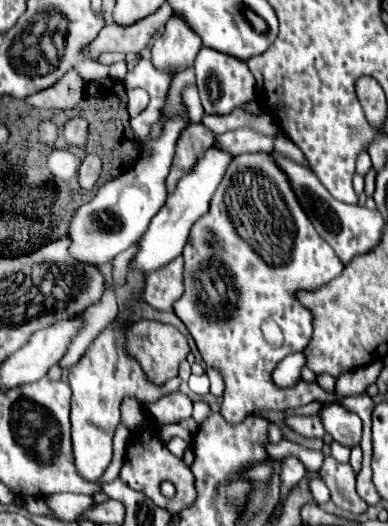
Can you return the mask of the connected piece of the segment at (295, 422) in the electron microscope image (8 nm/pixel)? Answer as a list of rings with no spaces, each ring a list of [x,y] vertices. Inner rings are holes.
[[[312,414],[312,416],[290,416],[286,420],[286,424],[290,428],[294,428],[302,436],[324,436],[322,422],[320,422],[318,414]]]

